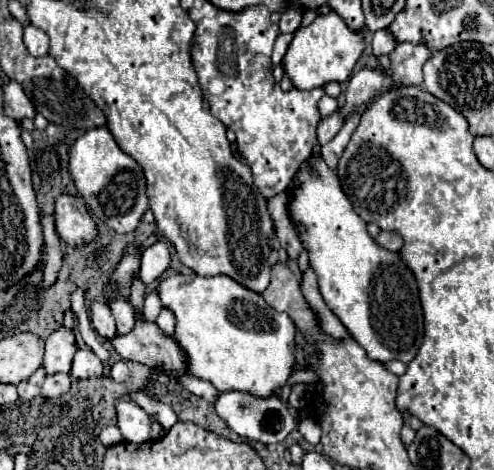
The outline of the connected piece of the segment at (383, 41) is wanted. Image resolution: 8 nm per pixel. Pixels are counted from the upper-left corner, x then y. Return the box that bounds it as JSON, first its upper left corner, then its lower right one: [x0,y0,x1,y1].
[373,29,395,57]

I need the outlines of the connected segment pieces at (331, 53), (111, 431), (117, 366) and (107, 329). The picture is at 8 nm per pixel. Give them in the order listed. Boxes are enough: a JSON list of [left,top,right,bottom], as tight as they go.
[[281,11,363,89],[99,425,123,447],[111,360,129,383],[91,303,117,339]]

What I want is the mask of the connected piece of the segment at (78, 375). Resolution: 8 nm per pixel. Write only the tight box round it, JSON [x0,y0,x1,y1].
[73,349,103,379]

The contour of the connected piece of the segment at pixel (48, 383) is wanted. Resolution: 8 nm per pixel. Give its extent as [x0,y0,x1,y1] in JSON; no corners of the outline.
[41,373,71,399]

